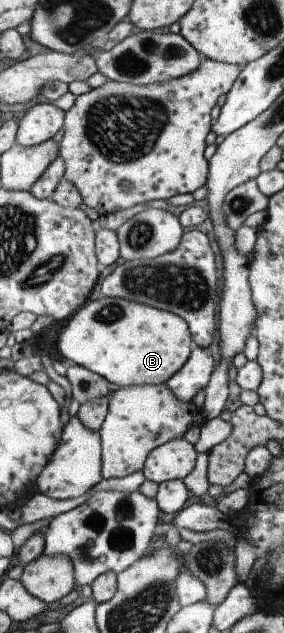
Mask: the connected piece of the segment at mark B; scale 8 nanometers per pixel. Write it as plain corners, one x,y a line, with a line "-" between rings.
117,297
85,301
57,338
63,358
118,387
165,383
185,364
192,347
187,323
180,316

